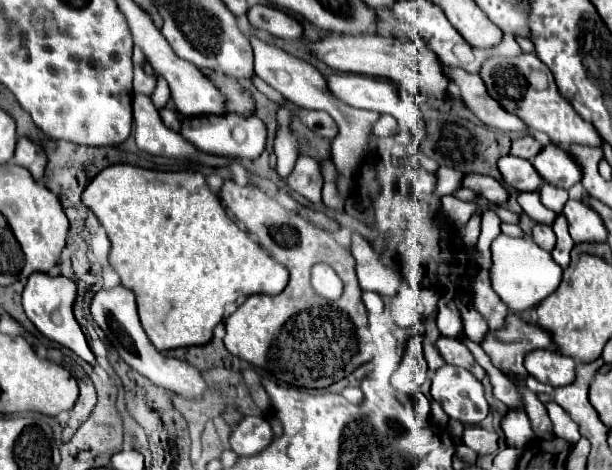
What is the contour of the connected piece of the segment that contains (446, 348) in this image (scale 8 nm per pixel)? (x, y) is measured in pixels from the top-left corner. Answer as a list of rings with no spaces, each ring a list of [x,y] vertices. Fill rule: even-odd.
[[[438,337],[436,347],[440,349],[440,353],[448,365],[458,365],[458,367],[468,369],[478,381],[482,381],[486,377],[486,371],[476,363],[474,355],[462,341],[450,339],[450,337]]]

